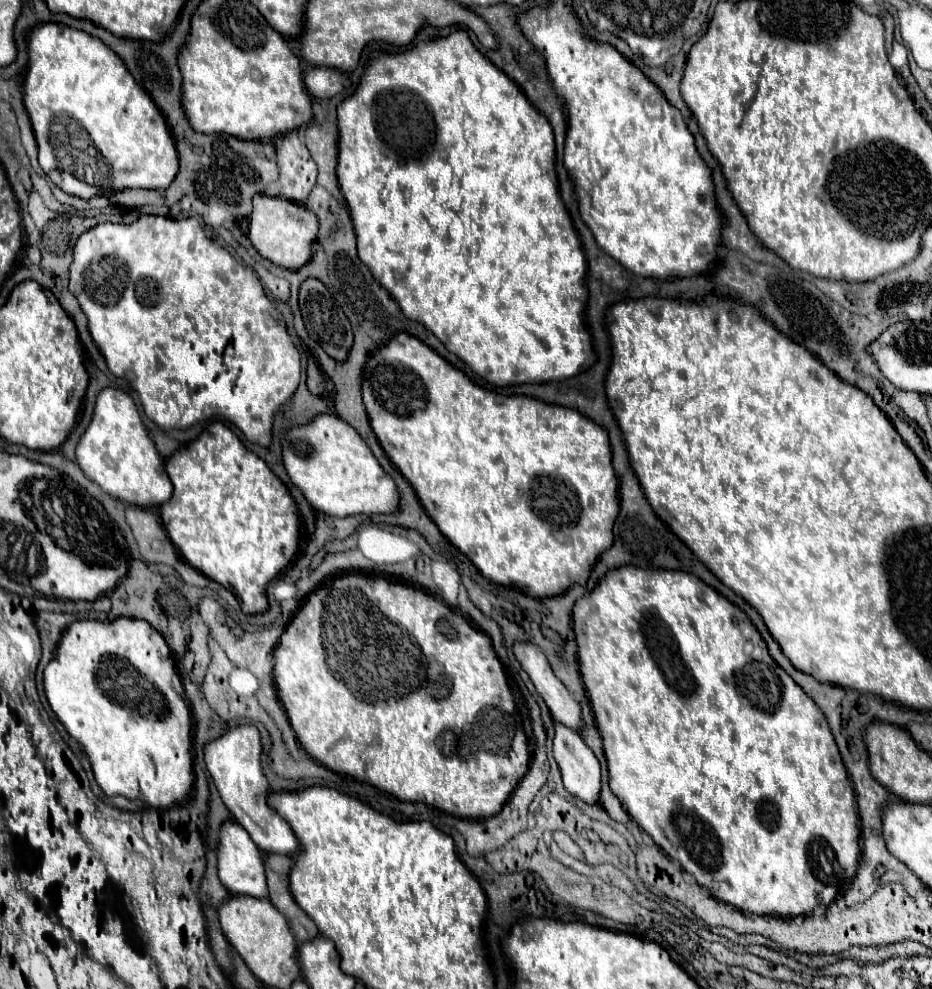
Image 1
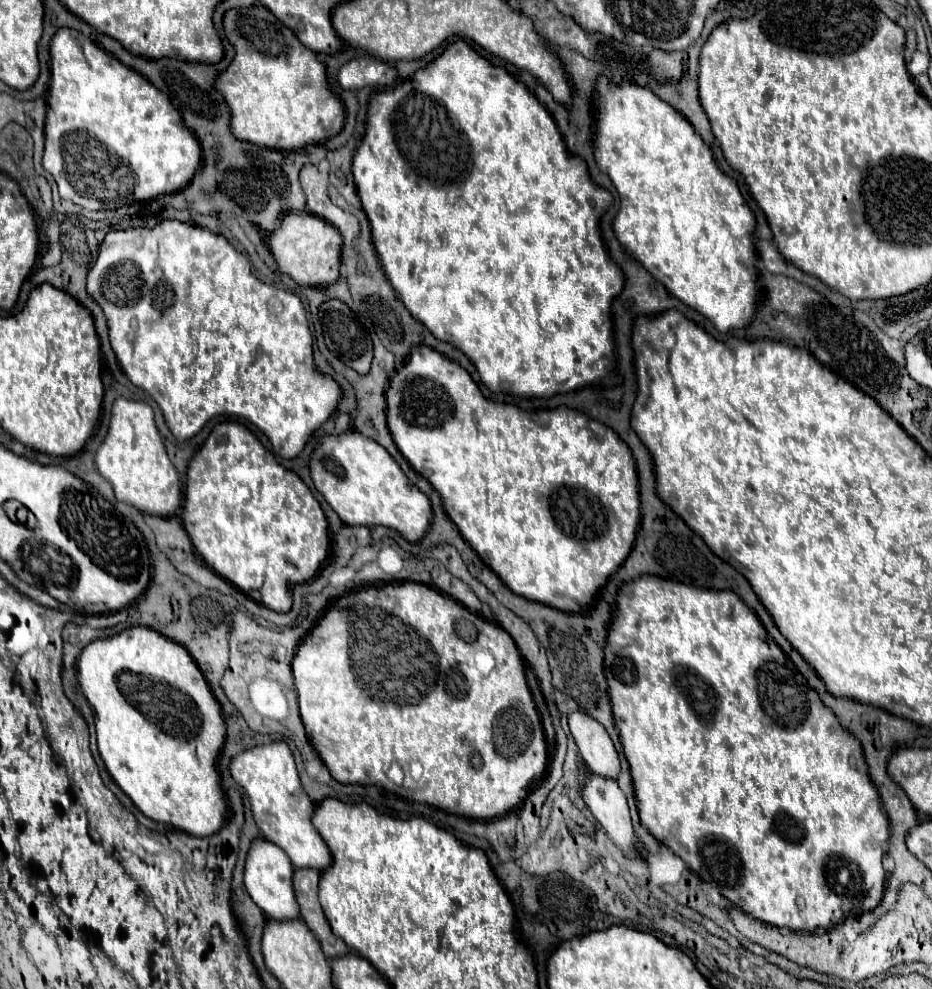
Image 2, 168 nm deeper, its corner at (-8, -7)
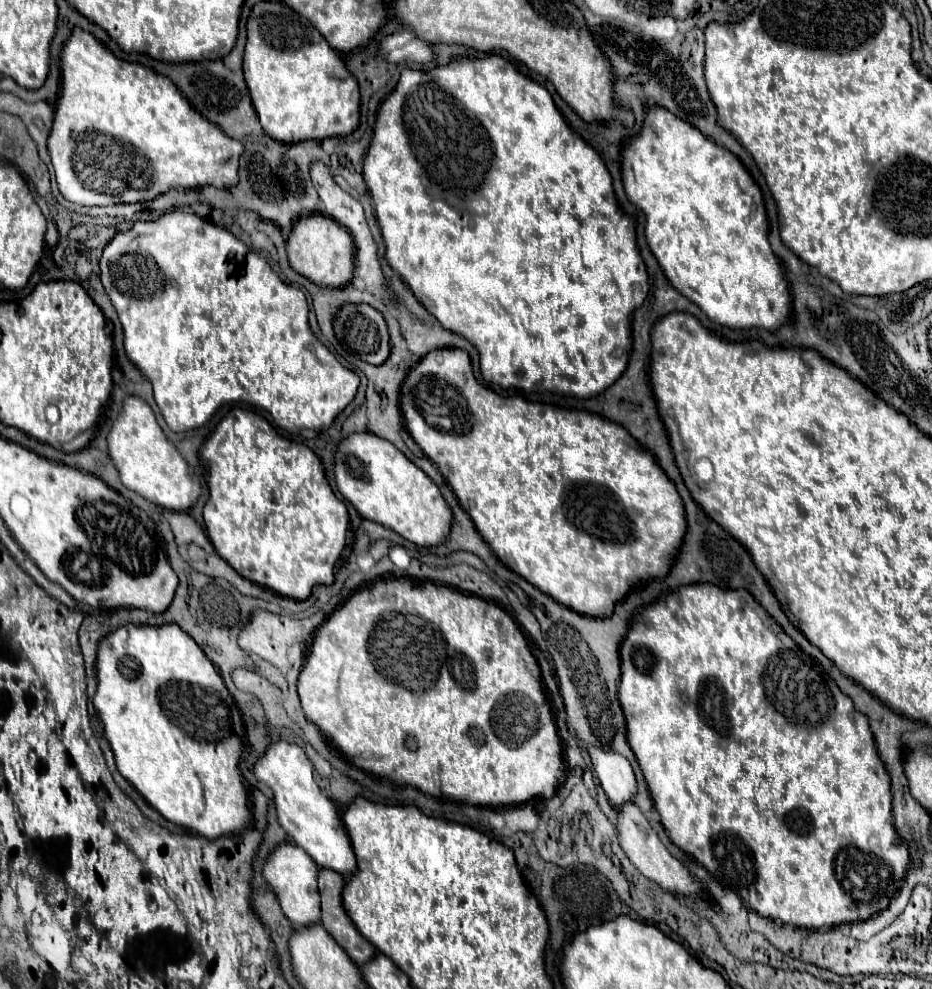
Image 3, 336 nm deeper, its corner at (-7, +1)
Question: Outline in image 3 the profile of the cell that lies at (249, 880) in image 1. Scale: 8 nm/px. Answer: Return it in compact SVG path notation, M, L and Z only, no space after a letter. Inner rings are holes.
M282 843L276 847L276 851L270 855L268 863L264 865L264 877L270 887L274 887L280 907L284 915L296 925L296 927L308 927L314 923L320 923L320 899L318 899L318 865L314 865L312 857L302 851L294 843Z

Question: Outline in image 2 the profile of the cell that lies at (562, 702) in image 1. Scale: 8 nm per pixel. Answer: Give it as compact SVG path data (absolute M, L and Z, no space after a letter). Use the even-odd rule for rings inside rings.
M575 711L569 715L569 729L585 765L599 775L615 779L619 773L619 757L611 737L603 731L603 725L595 723L589 715Z

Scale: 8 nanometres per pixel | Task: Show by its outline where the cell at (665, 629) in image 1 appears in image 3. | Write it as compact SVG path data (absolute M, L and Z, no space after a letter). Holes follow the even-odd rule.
M696 583L668 593L668 597L642 609L634 617L626 639L622 641L620 661L620 703L626 715L628 743L642 767L656 811L660 813L660 821L672 843L704 865L720 885L736 891L758 915L782 921L784 925L802 929L838 927L858 919L866 921L888 907L892 895L896 895L904 883L912 857L908 843L898 835L890 815L890 775L876 751L866 715L856 711L852 699L840 691L822 665L796 645L746 589L734 591L710 583Z

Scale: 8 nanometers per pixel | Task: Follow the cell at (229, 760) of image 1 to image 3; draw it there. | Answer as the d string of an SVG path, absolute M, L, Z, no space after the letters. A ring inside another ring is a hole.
M278 741L270 745L264 757L254 765L254 775L258 781L272 789L278 821L290 835L292 843L310 853L310 857L320 867L338 871L340 875L350 875L356 871L356 855L352 851L340 811L336 803L328 799L316 785L312 763L302 747L288 741Z

